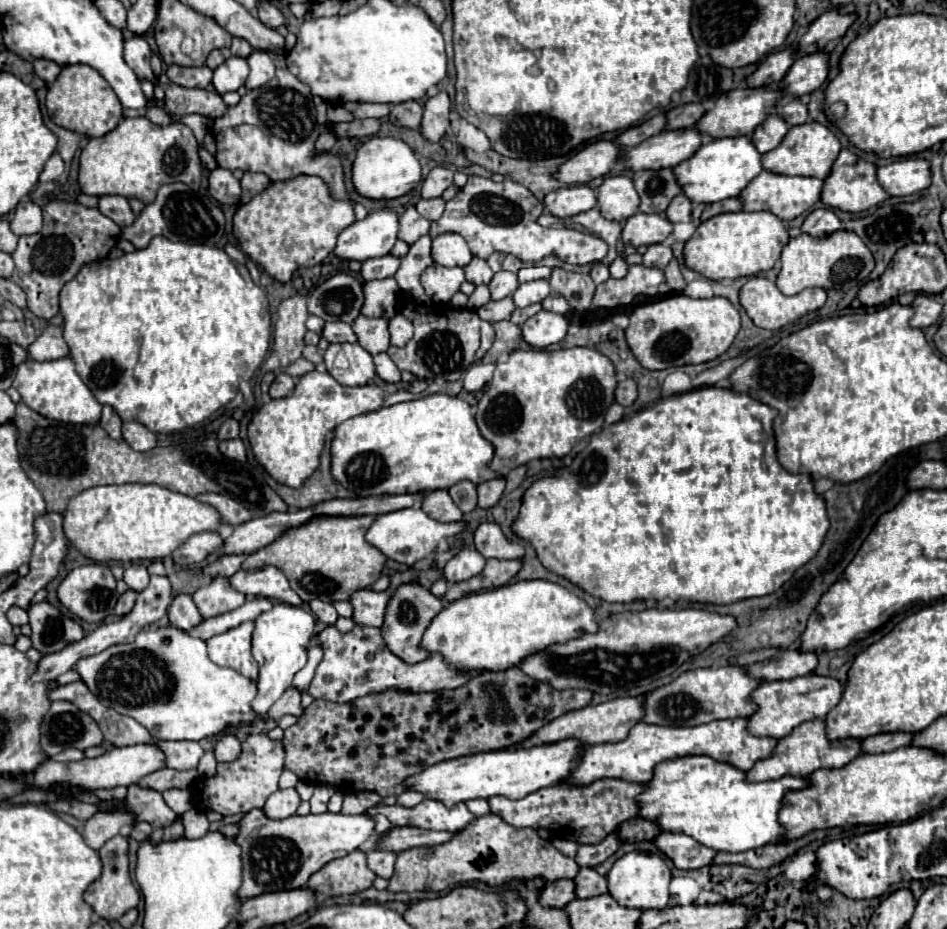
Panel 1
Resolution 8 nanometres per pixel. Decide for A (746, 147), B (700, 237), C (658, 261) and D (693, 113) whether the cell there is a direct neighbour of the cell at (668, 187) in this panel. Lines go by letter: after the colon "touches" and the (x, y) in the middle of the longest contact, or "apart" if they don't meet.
A: touches (676, 180)
B: apart
C: apart
D: apart

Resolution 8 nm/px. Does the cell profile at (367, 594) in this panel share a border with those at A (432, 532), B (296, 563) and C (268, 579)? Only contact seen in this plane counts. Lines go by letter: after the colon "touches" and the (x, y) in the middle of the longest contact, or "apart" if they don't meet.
A: apart
B: touches (357, 590)
C: apart

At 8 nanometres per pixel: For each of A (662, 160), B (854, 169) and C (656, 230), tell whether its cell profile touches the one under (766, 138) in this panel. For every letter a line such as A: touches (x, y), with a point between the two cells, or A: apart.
A: apart
B: apart
C: apart

